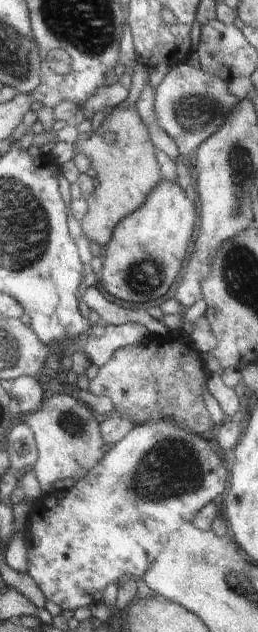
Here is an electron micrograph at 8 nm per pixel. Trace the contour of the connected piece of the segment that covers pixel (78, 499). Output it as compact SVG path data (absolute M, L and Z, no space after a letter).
M169 418L134 426L111 446L102 460L70 489L53 490L30 506L23 532L27 539L26 573L33 578L47 601L62 611L95 602L95 594L107 584L119 584L121 576L139 580L169 544L170 536L227 488L227 472L201 436L179 428Z

